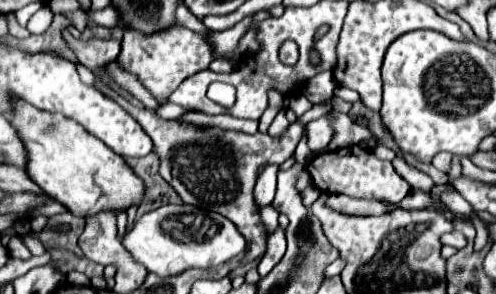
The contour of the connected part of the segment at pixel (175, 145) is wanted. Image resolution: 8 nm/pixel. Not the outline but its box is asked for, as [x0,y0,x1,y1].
[97,79,303,265]

